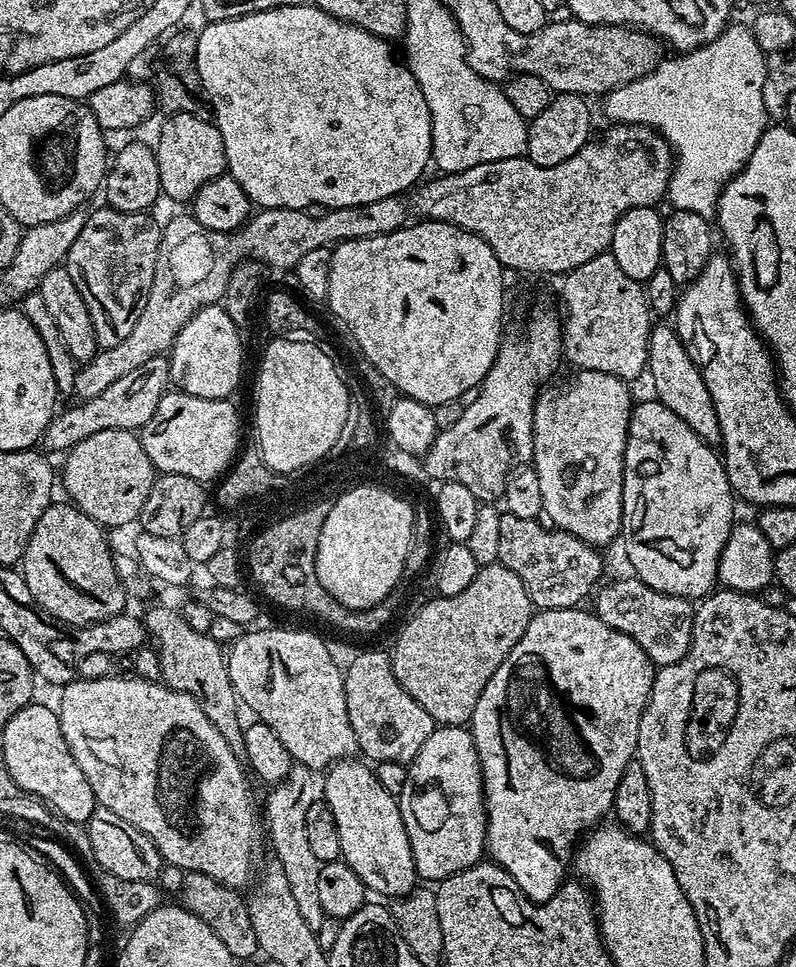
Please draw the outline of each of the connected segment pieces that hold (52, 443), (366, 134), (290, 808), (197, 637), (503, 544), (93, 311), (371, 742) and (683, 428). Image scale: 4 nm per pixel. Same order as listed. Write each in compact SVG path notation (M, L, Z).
M157 358L138 366L138 370L130 370L118 382L110 382L98 398L92 398L77 403L77 408L68 408L53 416L52 421L46 426L42 448L45 453L60 452L67 453L68 449L74 447L82 438L90 438L90 434L98 434L98 430L130 430L136 432L150 422L154 410L158 410L158 402L162 397L168 384L167 359Z
M298 2L289 8L271 8L270 10L262 10L254 14L246 14L239 16L233 20L214 20L203 25L204 29L199 29L196 41L198 42L198 54L196 55L196 65L198 66L198 78L200 79L200 87L203 95L210 103L216 107L216 116L214 115L214 123L216 129L222 134L222 142L226 146L226 169L227 175L233 176L238 182L238 186L242 186L242 190L246 190L248 199L253 205L259 206L261 209L266 208L305 208L311 204L321 204L329 210L333 208L341 208L342 206L362 206L362 202L378 202L378 198L390 198L391 196L399 196L400 193L409 191L425 175L423 174L427 168L430 168L432 158L432 119L430 118L430 110L426 106L426 98L422 94L422 90L418 86L418 82L414 78L414 74L408 69L407 63L401 62L392 53L393 45L387 40L383 40L380 36L370 34L366 30L362 30L356 24L348 24L345 20L334 18L330 14L326 14L322 9L317 8L315 3Z
M293 763L290 774L286 774L286 778L282 778L282 782L275 784L269 792L272 792L268 796L268 838L272 842L271 855L280 863L286 879L290 881L290 894L294 894L302 918L311 928L318 929L325 917L322 902L318 902L318 870L322 862L312 853L310 841L306 839L306 810L310 810L312 804L323 801L324 776L313 768Z
M152 608L148 613L143 613L142 619L147 635L156 639L156 656L160 659L163 683L194 698L202 708L202 714L206 714L214 730L222 734L230 750L234 750L236 756L243 757L245 725L240 724L242 705L230 682L222 644L206 632L191 629L177 609L175 612L172 608Z
M505 511L500 517L499 563L505 564L514 570L514 574L518 574L518 578L522 578L522 586L526 586L526 594L530 594L537 609L575 608L583 605L583 600L588 595L589 599L601 583L603 558L596 553L599 551L593 545L582 542L582 538L561 532L547 523L540 523L539 519L514 518L514 514Z
M101 206L97 212L88 212L86 226L82 226L82 234L74 238L74 246L70 246L66 267L70 278L74 278L74 286L78 286L78 294L86 301L90 310L90 318L94 318L94 330L98 334L101 349L113 348L134 330L134 322L138 322L138 314L142 314L142 306L146 306L146 298L150 294L150 286L154 282L154 266L160 249L161 225L151 220L148 212L119 212L107 206Z
M376 648L360 652L349 662L348 668L346 664L343 673L346 714L350 714L350 726L354 726L357 749L365 752L363 755L372 762L411 764L418 750L422 750L422 742L430 738L438 725L410 694L406 694L398 678L394 678L391 655Z
M649 398L632 409L628 441L624 451L622 486L622 541L635 579L659 592L681 596L693 602L709 595L717 587L716 571L720 555L730 538L736 516L734 493L724 469L721 453L686 426L674 410Z

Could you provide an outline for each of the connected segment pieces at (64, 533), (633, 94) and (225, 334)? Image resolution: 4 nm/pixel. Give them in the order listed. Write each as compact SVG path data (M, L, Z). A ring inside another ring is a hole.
M63 503L48 505L42 518L38 518L38 526L34 526L34 534L30 534L30 542L26 542L22 575L26 586L30 586L30 594L34 594L34 602L64 624L97 624L111 616L121 615L125 611L126 593L122 580L115 572L115 555L113 550L108 549L105 529L82 514L75 504Z
M736 22L729 23L724 32L708 44L703 44L702 47L694 49L693 52L677 55L675 58L677 60L661 59L653 72L638 78L634 82L618 86L613 92L609 92L603 97L602 103L604 103L605 114L610 118L609 121L617 124L647 124L658 129L660 135L672 145L674 153L674 167L666 193L667 203L672 203L670 205L673 209L695 212L695 214L710 220L716 215L716 203L719 202L720 195L724 193L724 187L743 168L744 163L750 158L754 146L758 146L765 127L769 123L770 117L764 109L764 99L762 98L762 86L768 73L768 60L766 59L766 53L758 46L751 27L747 23L736 24Z
M211 304L186 326L182 326L178 337L178 349L184 359L184 384L182 390L186 394L194 394L194 398L210 398L226 400L240 384L240 375L244 372L244 344L240 341L241 329L232 321L230 314L220 304Z

